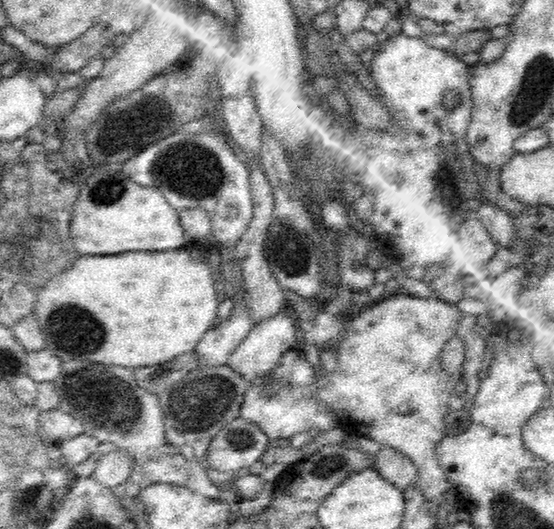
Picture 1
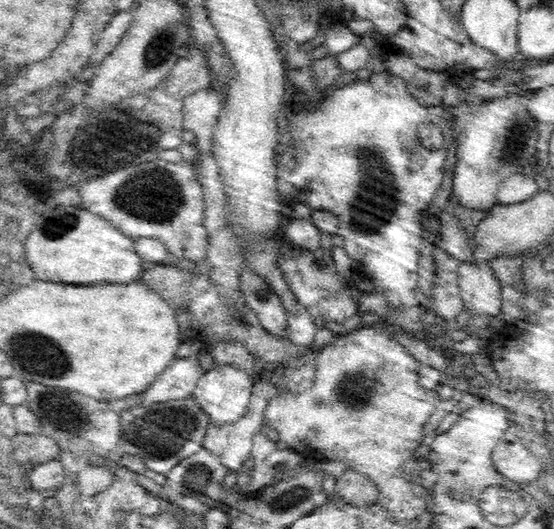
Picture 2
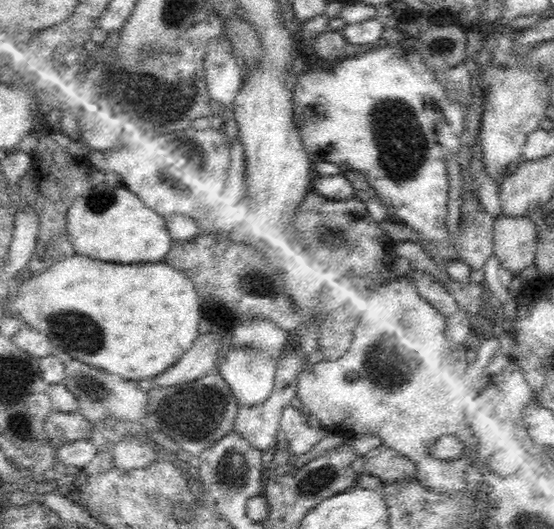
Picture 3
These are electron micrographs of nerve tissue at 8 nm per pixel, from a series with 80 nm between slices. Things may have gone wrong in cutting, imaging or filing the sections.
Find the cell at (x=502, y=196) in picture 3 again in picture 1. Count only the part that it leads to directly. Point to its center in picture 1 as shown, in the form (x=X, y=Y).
(x=545, y=177)

